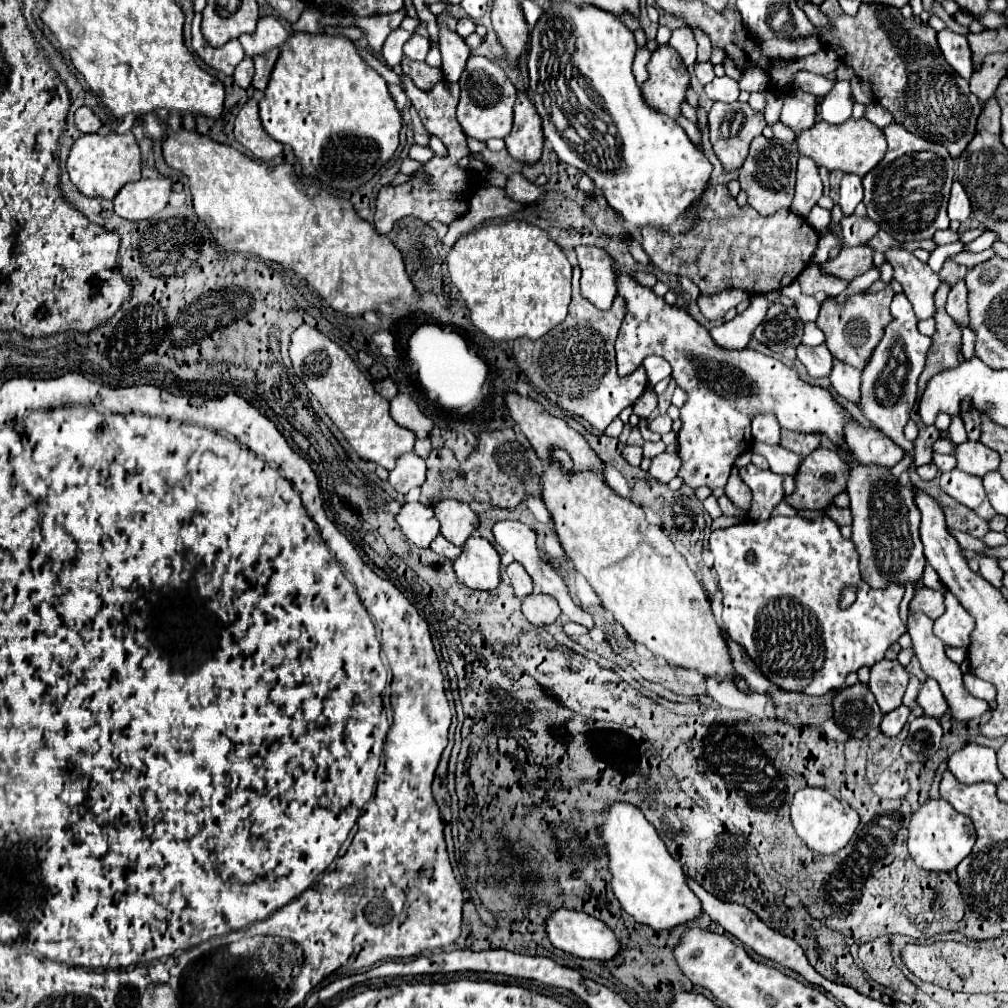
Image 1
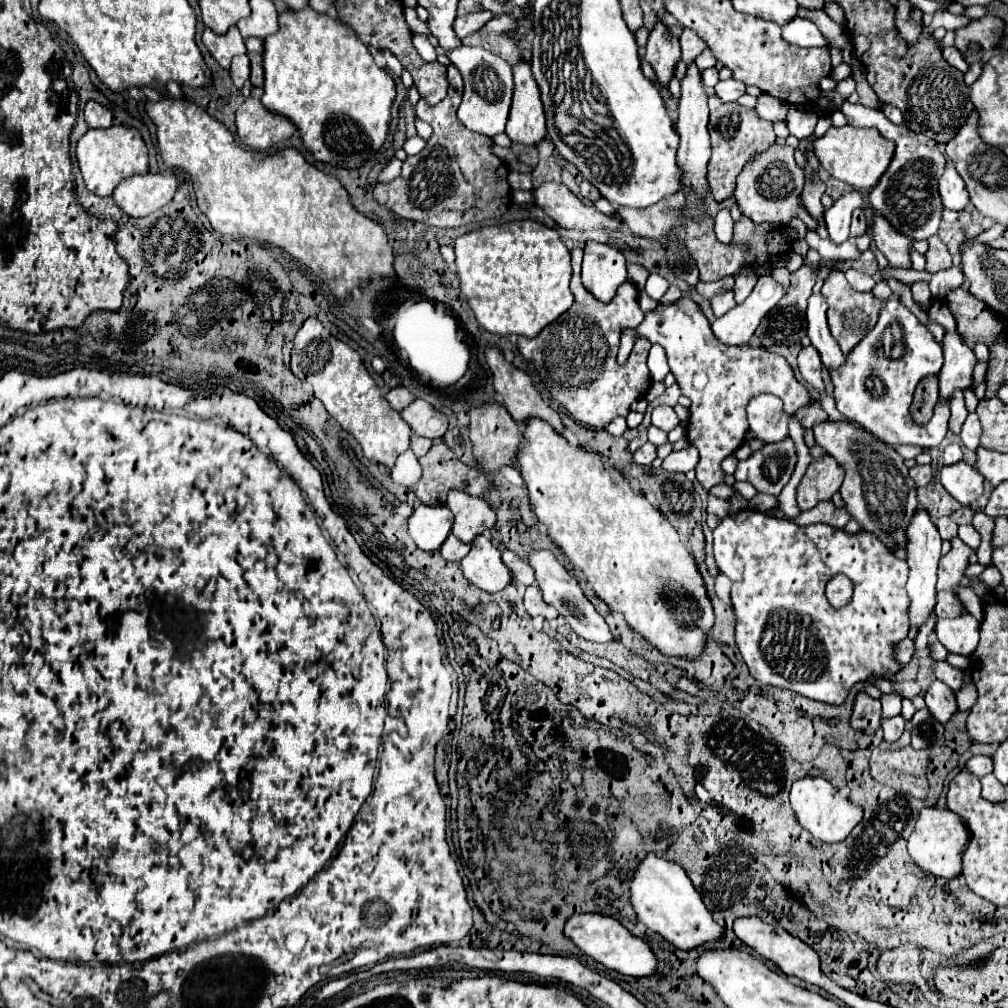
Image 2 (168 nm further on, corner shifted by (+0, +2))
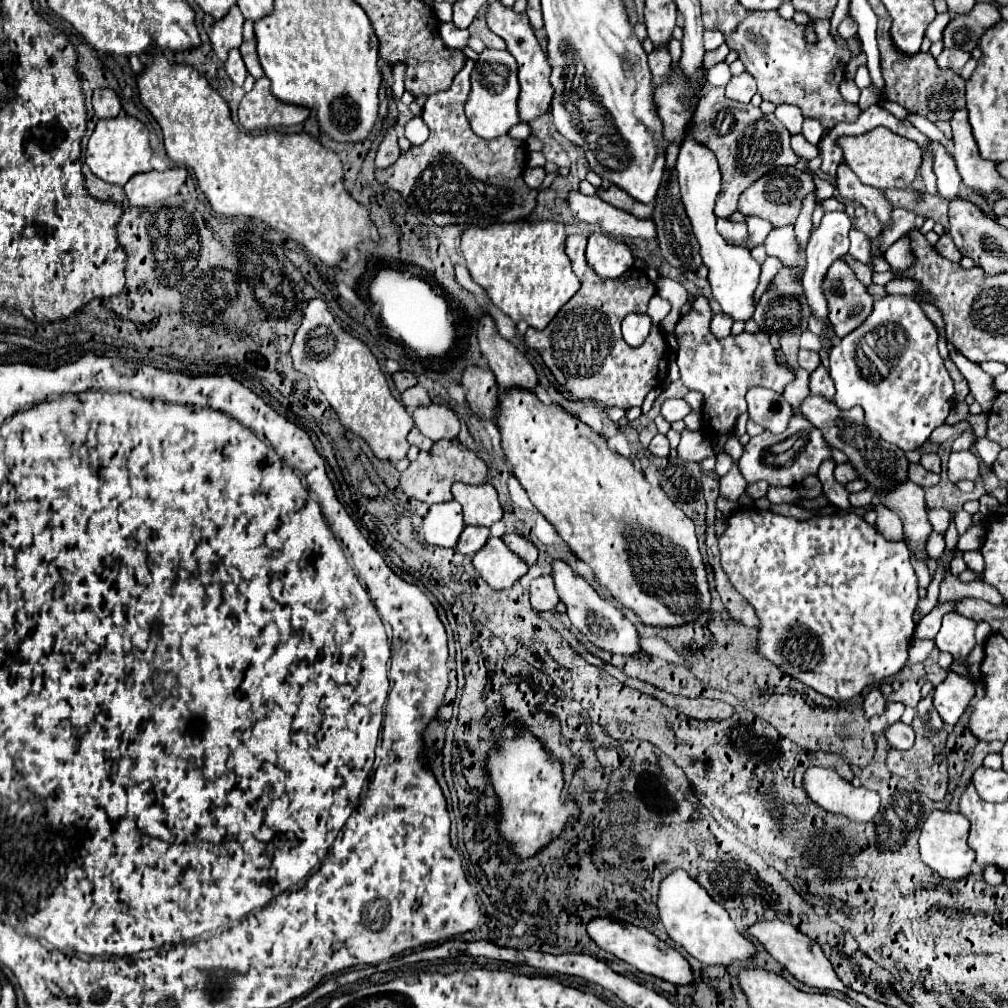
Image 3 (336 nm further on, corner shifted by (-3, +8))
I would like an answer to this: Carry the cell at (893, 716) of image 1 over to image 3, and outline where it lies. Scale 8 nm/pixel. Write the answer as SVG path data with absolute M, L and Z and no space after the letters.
M901 721L895 723L895 725L889 725L885 735L887 735L889 745L895 747L895 749L901 749L901 751L907 751L915 743L915 731Z

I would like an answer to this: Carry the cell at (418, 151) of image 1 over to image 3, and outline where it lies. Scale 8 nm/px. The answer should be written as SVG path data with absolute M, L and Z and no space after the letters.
M413 117L403 129L405 129L405 137L407 137L413 145L425 143L425 139L429 137L429 129L425 127L425 123L423 123L421 117Z

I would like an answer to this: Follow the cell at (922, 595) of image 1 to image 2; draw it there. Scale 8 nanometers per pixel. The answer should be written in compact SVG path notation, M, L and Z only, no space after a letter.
M948 591L938 593L938 601L934 607L934 613L938 619L940 617L958 617L962 611L964 611L964 607L954 593L948 593Z

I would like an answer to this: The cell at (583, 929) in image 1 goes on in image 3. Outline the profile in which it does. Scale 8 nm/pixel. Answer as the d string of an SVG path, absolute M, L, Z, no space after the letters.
M593 919L587 925L587 933L599 947L603 947L605 951L617 955L619 959L623 959L625 963L637 967L643 973L655 975L655 977L665 979L665 981L675 983L675 985L691 985L695 981L693 979L693 969L687 963L687 959L679 951L675 951L673 947L669 947L667 943L657 939L647 929L639 929L631 923L619 923L619 921L611 921L611 919Z

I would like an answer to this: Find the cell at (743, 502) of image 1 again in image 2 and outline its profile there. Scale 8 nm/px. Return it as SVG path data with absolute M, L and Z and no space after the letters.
M758 493L754 499L750 499L750 509L760 511L760 513L766 513L774 505L778 505L778 499L776 497L770 497L770 495L760 495Z

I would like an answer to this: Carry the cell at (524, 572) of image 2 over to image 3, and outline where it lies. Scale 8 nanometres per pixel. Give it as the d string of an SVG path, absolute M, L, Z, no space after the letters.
M505 533L505 535L503 535L503 541L505 541L505 545L507 545L513 553L517 553L529 567L537 561L537 547L535 547L529 539L525 539L521 533Z

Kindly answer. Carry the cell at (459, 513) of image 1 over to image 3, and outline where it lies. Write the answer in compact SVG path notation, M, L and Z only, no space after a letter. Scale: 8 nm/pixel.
M455 483L451 487L453 499L463 505L465 525L483 525L491 527L495 521L503 517L503 509L497 499L497 491L493 485L465 485Z

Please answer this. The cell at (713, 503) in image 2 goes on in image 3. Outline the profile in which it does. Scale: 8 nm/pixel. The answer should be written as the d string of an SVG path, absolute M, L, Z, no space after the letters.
M735 461L733 467L729 469L729 473L719 479L721 495L739 501L739 497L745 493L745 487L747 487L747 481L745 481L745 477L741 475L741 471L739 471L739 467L737 467L737 461Z

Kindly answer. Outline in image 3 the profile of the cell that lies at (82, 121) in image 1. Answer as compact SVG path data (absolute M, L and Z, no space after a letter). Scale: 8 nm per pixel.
M95 89L93 109L95 109L95 115L101 119L117 117L121 113L121 101L113 89Z

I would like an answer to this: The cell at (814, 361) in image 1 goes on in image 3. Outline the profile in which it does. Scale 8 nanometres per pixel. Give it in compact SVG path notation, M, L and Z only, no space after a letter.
M801 349L801 351L799 351L799 355L797 355L797 363L799 363L799 367L807 369L809 373L813 373L813 371L819 367L819 363L821 363L821 361L819 361L819 353Z

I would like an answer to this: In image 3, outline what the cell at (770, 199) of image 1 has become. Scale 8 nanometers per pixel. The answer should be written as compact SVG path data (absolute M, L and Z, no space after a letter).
M777 167L771 173L763 175L759 181L753 183L741 197L739 197L739 211L743 217L755 215L765 221L769 221L773 227L793 225L797 221L797 215L801 211L803 199L815 191L813 177L805 171L799 171L795 167Z

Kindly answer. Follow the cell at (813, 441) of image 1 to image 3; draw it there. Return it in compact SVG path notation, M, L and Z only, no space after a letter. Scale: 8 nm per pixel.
M819 365L815 373L811 373L811 393L819 393L827 399L833 399L835 395L835 387L833 387L833 381L829 377L829 369Z

